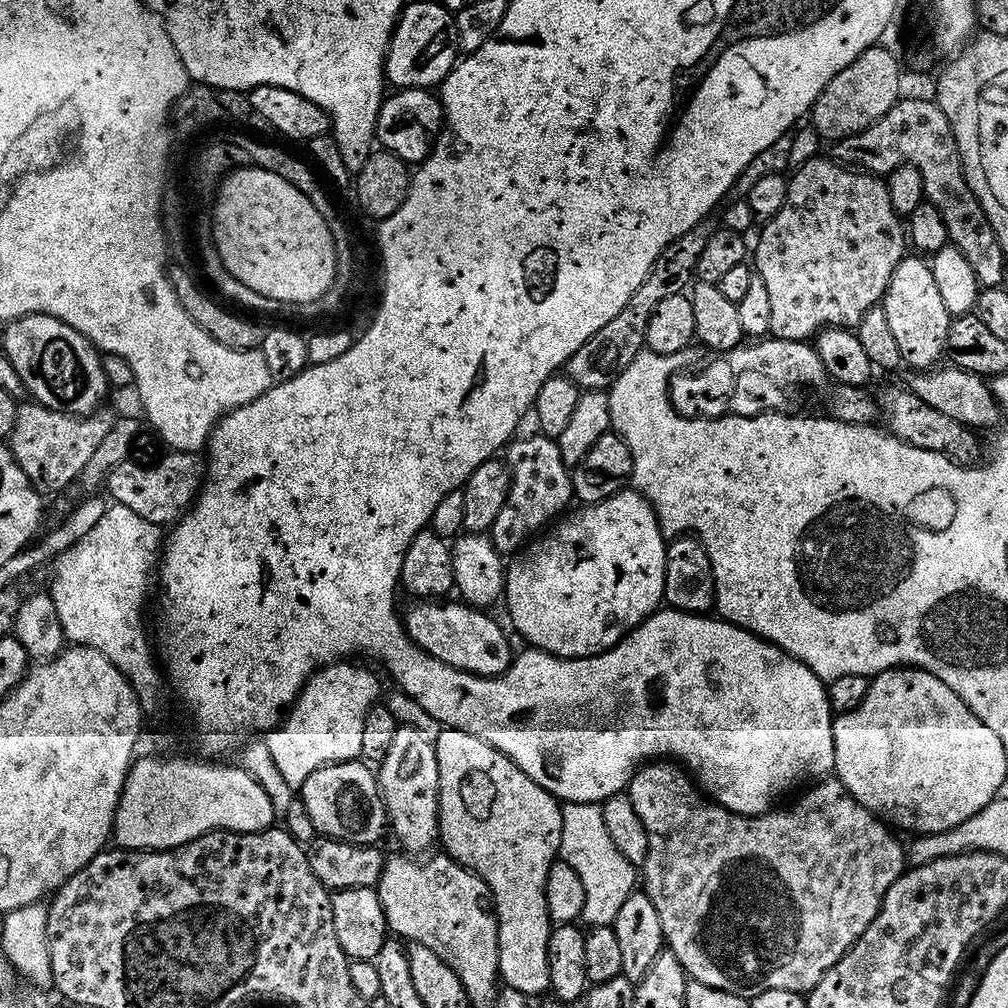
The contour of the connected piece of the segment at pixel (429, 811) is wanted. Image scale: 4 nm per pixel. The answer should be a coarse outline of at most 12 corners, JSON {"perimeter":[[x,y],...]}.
{"perimeter":[[397,727],[378,768],[391,831],[412,854],[440,835],[436,745]]}

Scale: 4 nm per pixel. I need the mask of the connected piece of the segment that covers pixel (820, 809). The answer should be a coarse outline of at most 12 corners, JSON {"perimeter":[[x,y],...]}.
{"perimeter":[[649,763],[642,888],[695,983],[811,992],[906,848],[841,780],[735,816]]}

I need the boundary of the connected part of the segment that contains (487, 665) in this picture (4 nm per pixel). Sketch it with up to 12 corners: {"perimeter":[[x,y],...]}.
{"perimeter":[[417,603],[412,643],[460,672],[493,678],[514,651],[487,611]]}

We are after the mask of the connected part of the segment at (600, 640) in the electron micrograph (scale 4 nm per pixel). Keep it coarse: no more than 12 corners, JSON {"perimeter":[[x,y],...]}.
{"perimeter":[[625,490],[509,563],[533,649],[584,660],[665,603],[668,544]]}

